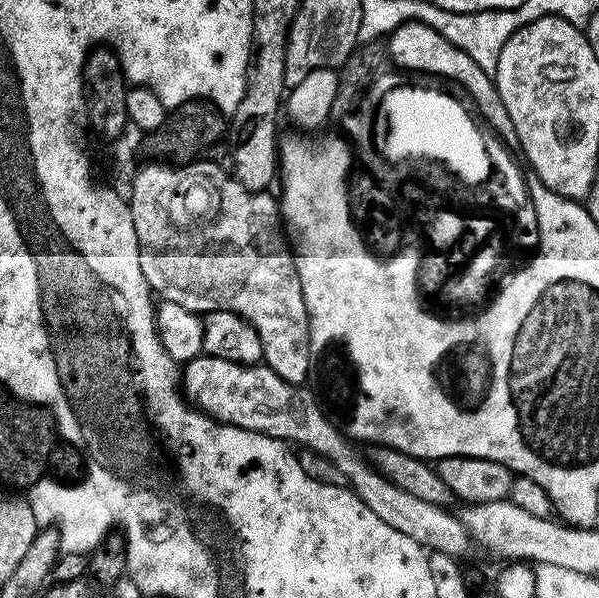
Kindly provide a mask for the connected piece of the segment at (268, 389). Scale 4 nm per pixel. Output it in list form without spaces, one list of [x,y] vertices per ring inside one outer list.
[[[201,355],[195,360],[187,362],[182,379],[185,384],[188,383],[186,393],[191,402],[203,414],[214,419],[215,422],[267,435],[272,439],[279,439],[285,443],[293,443],[292,441],[294,441],[302,445],[308,445],[316,454],[323,455],[340,474],[347,475],[350,478],[351,484],[349,483],[349,486],[354,494],[361,497],[362,504],[368,509],[372,509],[372,513],[376,513],[376,517],[380,521],[384,521],[384,525],[388,525],[397,531],[406,532],[408,529],[408,515],[411,515],[414,511],[434,511],[438,508],[436,504],[429,504],[426,501],[420,501],[417,497],[409,496],[392,481],[386,479],[366,455],[362,456],[357,451],[359,448],[333,423],[333,420],[328,417],[317,400],[315,402],[308,395],[304,395],[300,399],[297,393],[299,390],[293,384],[284,381],[270,367],[265,365],[244,366],[225,358]]]

